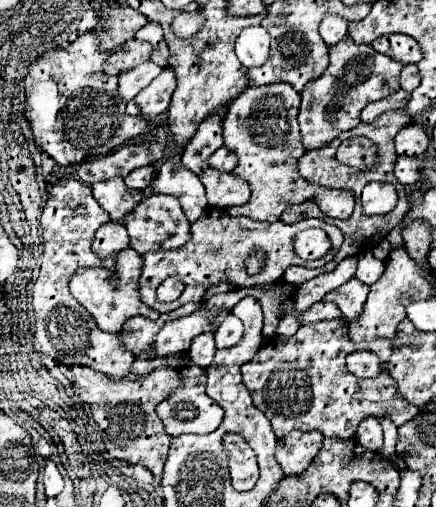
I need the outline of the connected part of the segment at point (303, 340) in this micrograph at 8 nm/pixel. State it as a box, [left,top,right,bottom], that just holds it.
[242,317,418,437]

